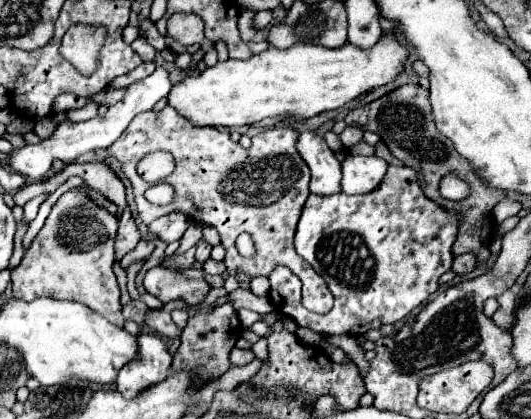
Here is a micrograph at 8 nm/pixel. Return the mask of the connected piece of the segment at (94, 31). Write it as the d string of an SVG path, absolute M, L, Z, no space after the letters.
M75 24L67 30L61 44L61 56L85 76L97 69L97 54L107 36L104 26Z

